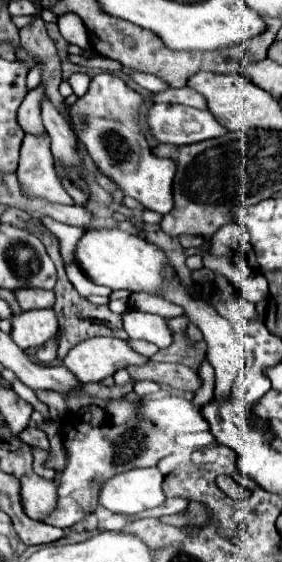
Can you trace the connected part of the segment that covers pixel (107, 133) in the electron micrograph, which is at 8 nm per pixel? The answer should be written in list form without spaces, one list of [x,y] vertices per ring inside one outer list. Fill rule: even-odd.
[[[101,72],[91,78],[85,96],[77,98],[75,104],[65,108],[73,122],[77,138],[87,148],[99,172],[119,184],[119,188],[127,196],[133,196],[145,208],[167,214],[173,208],[173,178],[177,168],[173,160],[157,158],[151,152],[151,146],[139,128],[141,106],[143,96],[139,92],[131,90],[119,76]]]

